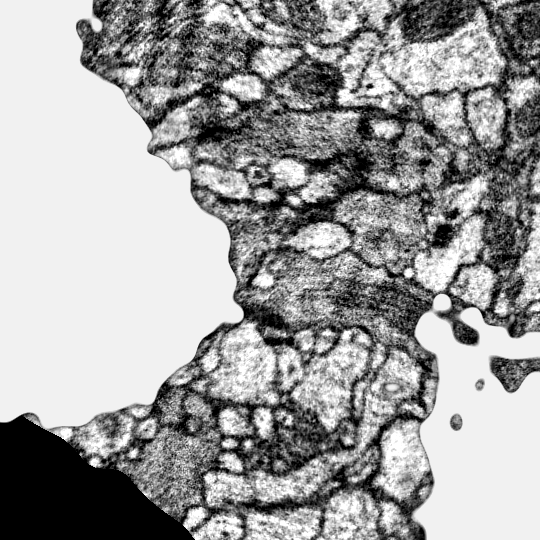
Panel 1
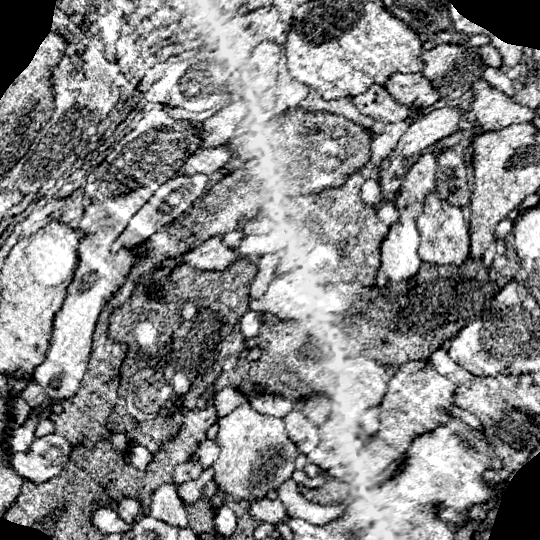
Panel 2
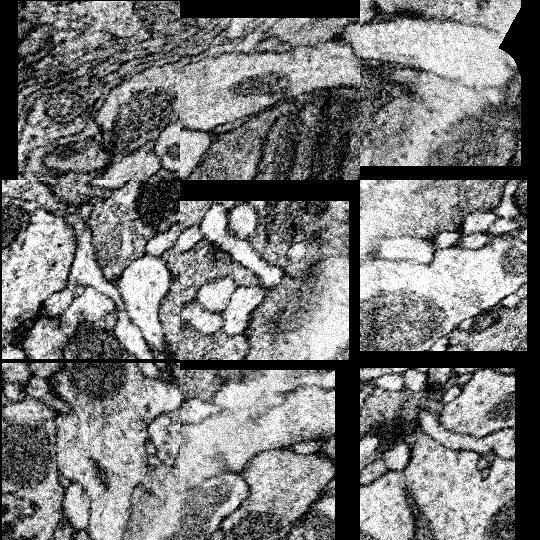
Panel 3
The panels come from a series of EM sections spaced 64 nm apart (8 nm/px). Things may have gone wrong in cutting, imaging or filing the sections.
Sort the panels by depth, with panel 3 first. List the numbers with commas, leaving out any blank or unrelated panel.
3, 2, 1

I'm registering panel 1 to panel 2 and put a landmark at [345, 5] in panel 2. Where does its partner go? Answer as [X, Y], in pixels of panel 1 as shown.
[457, 3]

